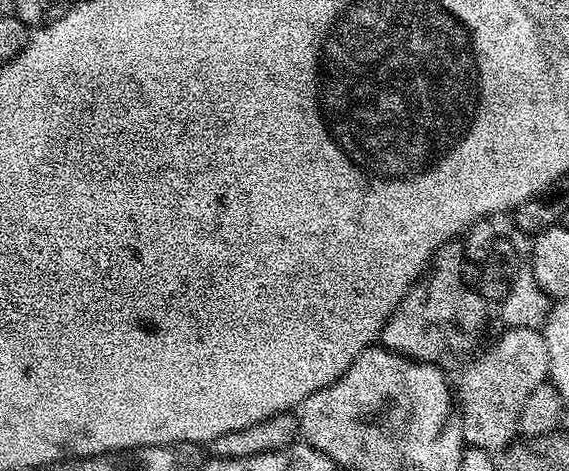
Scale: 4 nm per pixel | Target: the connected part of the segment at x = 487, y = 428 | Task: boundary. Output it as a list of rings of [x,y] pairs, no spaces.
[[[511,327],[502,331],[497,343],[486,354],[478,353],[464,367],[461,387],[455,390],[465,445],[474,450],[504,451],[518,437],[517,421],[527,396],[531,396],[531,392],[549,378],[544,333],[527,327]]]

